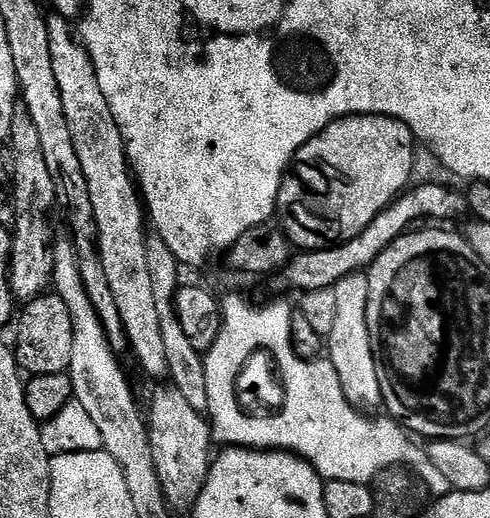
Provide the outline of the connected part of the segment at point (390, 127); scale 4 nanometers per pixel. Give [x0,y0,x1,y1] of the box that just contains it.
[278,115,418,251]

